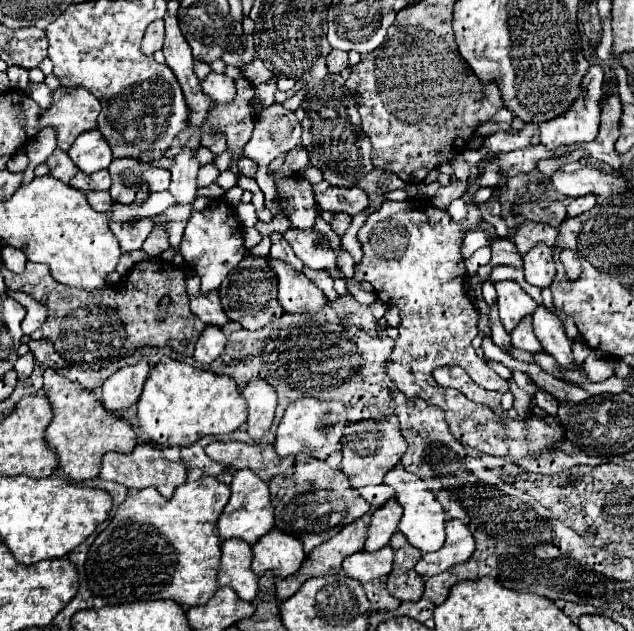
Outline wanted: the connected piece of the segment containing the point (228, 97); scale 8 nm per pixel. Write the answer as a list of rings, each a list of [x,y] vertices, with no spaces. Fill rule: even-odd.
[[[211,72],[205,80],[201,80],[201,90],[213,102],[231,102],[235,98],[235,82],[233,78],[227,78],[225,74]]]

